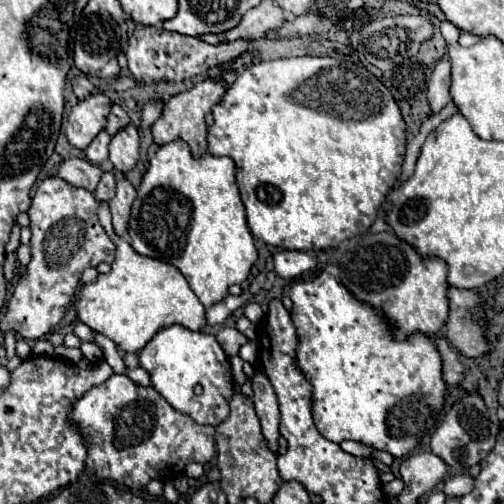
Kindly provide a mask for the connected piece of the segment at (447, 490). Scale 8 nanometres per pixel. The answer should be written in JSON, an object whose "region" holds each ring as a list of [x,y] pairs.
{"region":[[[467,473],[465,475],[457,475],[453,479],[447,479],[445,487],[443,487],[445,495],[457,495],[457,497],[467,495],[469,491],[473,491],[473,479]]]}

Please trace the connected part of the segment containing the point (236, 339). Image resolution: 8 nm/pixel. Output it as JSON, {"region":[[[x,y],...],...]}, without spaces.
{"region":[[[223,327],[223,329],[217,333],[215,339],[221,343],[223,351],[225,351],[229,357],[237,355],[237,353],[239,353],[239,347],[247,343],[247,337],[245,337],[243,333],[239,333],[235,327]]]}

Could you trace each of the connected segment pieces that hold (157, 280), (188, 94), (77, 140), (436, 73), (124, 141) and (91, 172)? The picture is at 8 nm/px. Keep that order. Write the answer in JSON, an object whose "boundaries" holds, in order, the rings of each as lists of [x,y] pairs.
{"boundaries":[[[[102,202],[98,209],[99,223],[114,243],[117,255],[111,265],[111,273],[99,275],[97,283],[81,285],[77,293],[77,317],[81,323],[113,339],[117,347],[127,353],[141,351],[157,331],[169,325],[183,325],[191,331],[201,331],[207,325],[205,307],[191,291],[187,279],[171,263],[137,255],[133,247],[117,237],[113,230],[109,202]]],[[[203,79],[199,83],[195,83],[191,89],[173,95],[165,107],[161,117],[153,123],[151,131],[153,131],[153,139],[157,145],[175,141],[175,139],[183,139],[189,143],[191,153],[195,157],[205,155],[207,153],[207,125],[205,125],[205,115],[211,113],[211,109],[221,101],[221,97],[227,91],[227,81],[225,79]]],[[[103,93],[89,95],[87,99],[79,101],[67,119],[69,125],[65,133],[69,143],[77,149],[85,149],[105,129],[109,107],[113,107],[113,101]]],[[[441,59],[433,69],[429,89],[427,89],[431,115],[437,115],[451,101],[449,83],[451,83],[451,63],[447,59]]],[[[129,125],[121,129],[109,143],[109,161],[115,171],[127,173],[131,171],[139,161],[139,133],[135,125]]],[[[67,159],[57,169],[57,177],[61,177],[73,187],[83,187],[87,191],[95,191],[101,175],[103,167],[97,167],[87,159]]]]}

